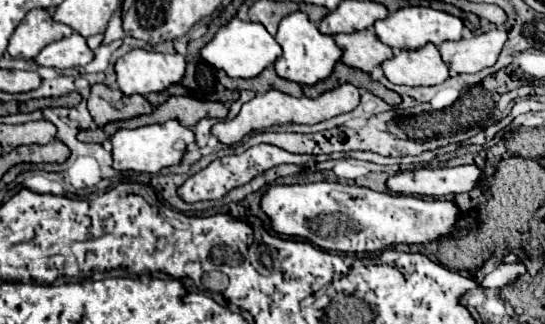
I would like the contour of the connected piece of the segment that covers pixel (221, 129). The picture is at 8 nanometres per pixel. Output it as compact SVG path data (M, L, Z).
M343 83L343 85L339 85L339 87L335 87L331 91L321 93L315 99L309 99L309 97L291 97L287 93L271 89L267 93L257 93L251 101L243 103L243 107L241 107L241 111L239 111L239 115L235 119L215 123L211 127L211 133L223 145L235 145L247 133L251 133L253 129L265 129L265 127L271 127L271 125L285 125L285 123L307 123L307 125L313 125L313 123L331 119L335 115L353 111L357 105L359 105L359 89L355 85L351 85L351 83Z

